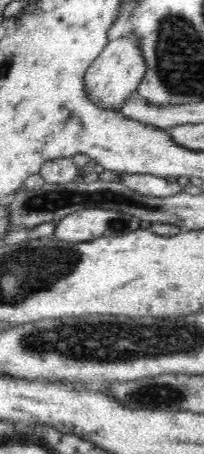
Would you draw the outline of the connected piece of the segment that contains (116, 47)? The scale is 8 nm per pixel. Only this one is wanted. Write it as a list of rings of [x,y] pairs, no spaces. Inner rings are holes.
[[[130,29],[117,39],[109,41],[101,54],[90,64],[85,73],[85,91],[100,108],[118,108],[126,100],[135,96],[136,89],[146,75],[146,62],[138,36]]]

